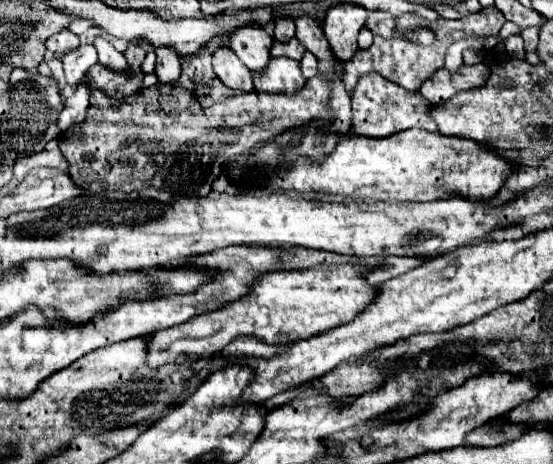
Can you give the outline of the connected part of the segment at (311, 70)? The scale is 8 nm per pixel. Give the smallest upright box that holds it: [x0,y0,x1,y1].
[300,51,316,81]

